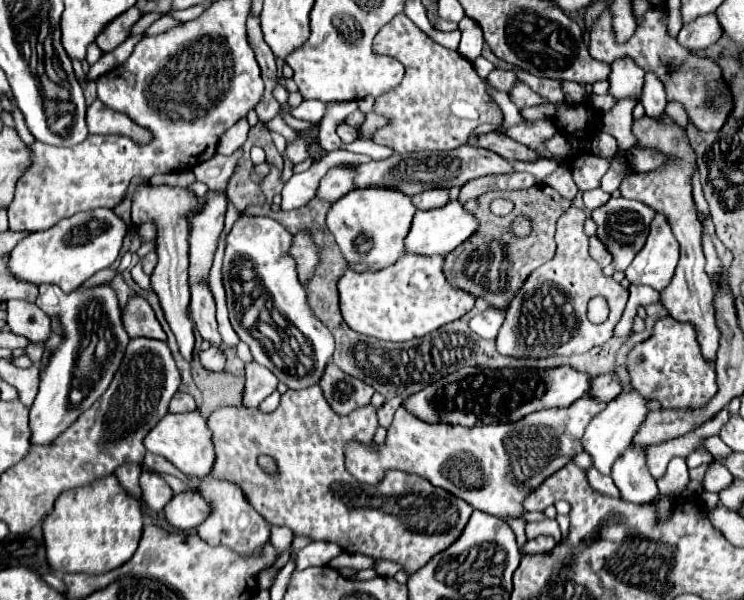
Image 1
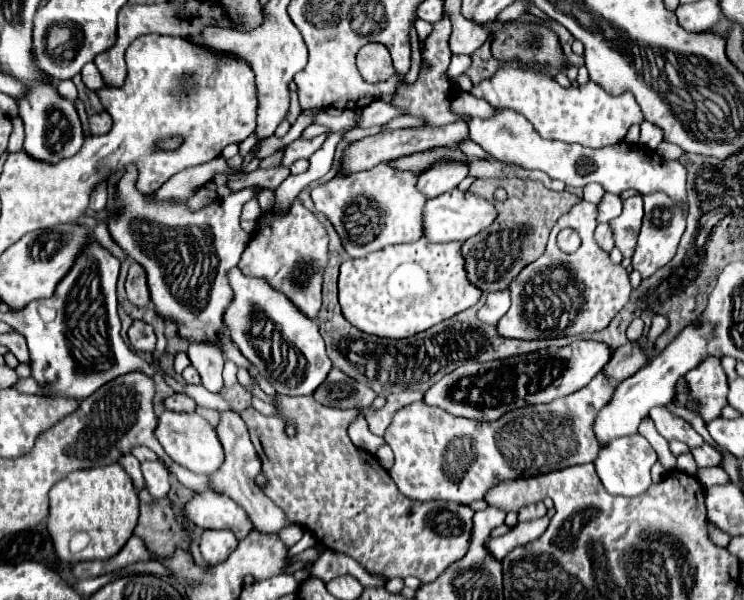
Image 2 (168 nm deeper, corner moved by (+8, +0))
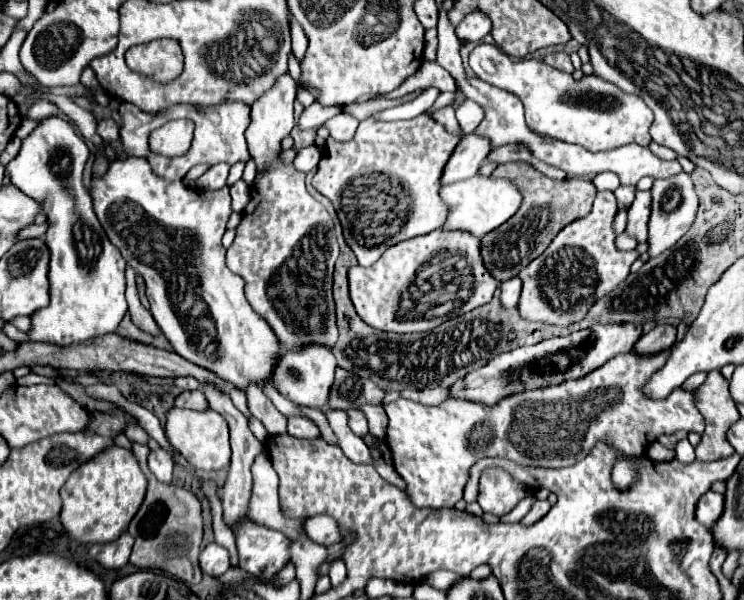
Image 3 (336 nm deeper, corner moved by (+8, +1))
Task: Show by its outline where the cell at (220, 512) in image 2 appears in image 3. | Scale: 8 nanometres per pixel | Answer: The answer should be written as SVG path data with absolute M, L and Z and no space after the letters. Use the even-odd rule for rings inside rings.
M242 522L234 530L240 568L272 584L276 574L290 562L290 542L284 534L256 522Z

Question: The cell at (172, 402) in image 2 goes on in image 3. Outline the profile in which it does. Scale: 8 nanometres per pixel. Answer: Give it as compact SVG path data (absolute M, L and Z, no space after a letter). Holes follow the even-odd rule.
M192 390L192 392L182 392L176 398L178 408L190 408L190 410L208 410L208 402L202 390Z

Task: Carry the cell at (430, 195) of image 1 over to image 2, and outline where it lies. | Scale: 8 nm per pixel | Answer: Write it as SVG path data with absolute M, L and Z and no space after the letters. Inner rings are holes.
M438 163L418 179L418 189L428 197L438 197L450 189L456 189L458 183L468 175L468 165L464 163Z

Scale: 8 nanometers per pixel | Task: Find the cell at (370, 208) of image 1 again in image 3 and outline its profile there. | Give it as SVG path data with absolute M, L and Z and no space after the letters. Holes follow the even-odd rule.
M428 114L402 122L376 122L368 118L360 122L352 140L326 140L326 152L312 178L312 186L332 200L344 228L344 238L356 254L360 266L372 266L390 246L414 236L428 234L446 222L446 204L442 202L438 190L442 170L458 142L460 136L446 132L446 128Z

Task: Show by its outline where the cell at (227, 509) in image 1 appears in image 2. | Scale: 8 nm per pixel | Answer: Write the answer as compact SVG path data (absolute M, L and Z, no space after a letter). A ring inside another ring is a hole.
M204 529L202 531L200 551L202 551L202 557L206 559L206 563L218 563L218 559L226 559L236 547L238 547L238 539L232 531L226 531L226 529Z

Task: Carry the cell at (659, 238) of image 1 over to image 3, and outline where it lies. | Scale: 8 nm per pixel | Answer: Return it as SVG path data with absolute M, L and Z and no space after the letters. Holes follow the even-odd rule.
M680 172L676 176L656 180L652 186L652 216L650 216L650 224L648 224L650 226L648 254L654 258L654 256L662 254L664 250L668 250L670 246L674 246L684 236L684 232L688 232L688 228L692 226L692 222L696 218L696 210L698 210L698 194L694 192L694 184L688 174Z

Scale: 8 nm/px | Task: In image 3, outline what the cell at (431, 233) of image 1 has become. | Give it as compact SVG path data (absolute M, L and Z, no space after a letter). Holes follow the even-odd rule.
M476 174L474 178L466 178L462 182L442 186L440 194L448 204L448 218L442 228L466 230L478 238L508 222L522 204L522 194L518 186L514 186L514 182L510 182L508 178L494 178L494 176L482 176L482 174Z

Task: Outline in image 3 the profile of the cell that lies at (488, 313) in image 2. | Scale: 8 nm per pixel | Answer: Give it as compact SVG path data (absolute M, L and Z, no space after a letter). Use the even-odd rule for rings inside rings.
M516 276L516 278L510 278L506 282L500 284L500 300L506 308L512 308L518 304L518 298L520 298L520 292L522 292L522 280Z

